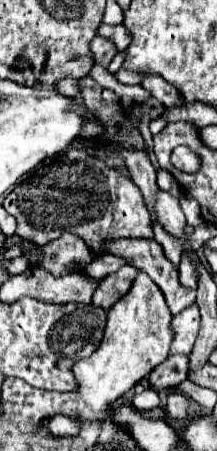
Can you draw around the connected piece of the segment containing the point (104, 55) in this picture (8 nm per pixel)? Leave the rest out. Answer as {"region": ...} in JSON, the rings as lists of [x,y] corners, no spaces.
{"region":[[[95,37],[91,39],[91,55],[95,57],[95,63],[101,67],[107,67],[113,59],[113,55],[117,53],[117,49],[113,47],[111,41],[103,39],[103,37]]]}

